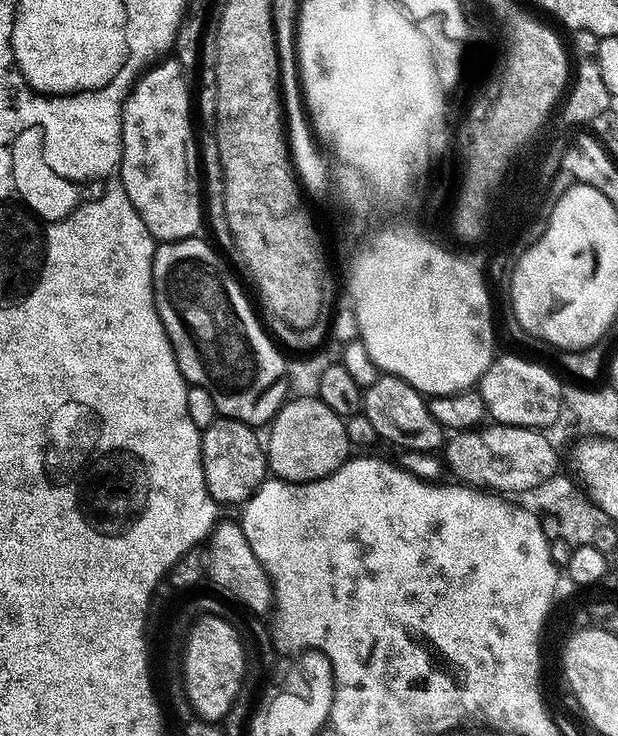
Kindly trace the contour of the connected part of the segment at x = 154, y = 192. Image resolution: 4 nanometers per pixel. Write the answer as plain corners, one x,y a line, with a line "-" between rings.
168,58
163,62
157,63
155,66
147,69
141,75
140,79
133,84
131,92
124,99
124,103
120,109
120,117
122,118
120,181
126,190
126,198
130,198
134,210
138,210
138,218
142,218
142,222
146,222
146,230
150,230
150,234
157,242
185,240
186,238
197,235
201,231
199,229
200,219
202,222
206,216
205,201
202,199
202,188
200,190
200,174
202,174
201,157
198,155
198,147
196,148
196,136
192,133
192,100
194,104
194,96
192,98
191,94
188,93
188,80
184,76
187,76
185,69
180,67
180,63
175,58

